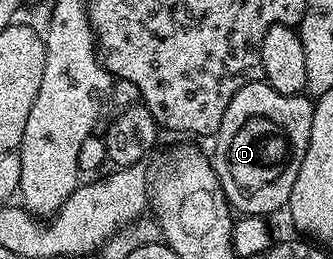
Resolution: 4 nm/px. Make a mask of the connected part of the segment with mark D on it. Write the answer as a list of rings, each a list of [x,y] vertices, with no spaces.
[[[264,81],[243,85],[243,89],[231,97],[231,105],[227,105],[227,113],[223,113],[223,121],[215,136],[217,144],[211,150],[211,162],[234,212],[269,217],[272,211],[280,207],[282,210],[288,204],[291,189],[295,186],[295,177],[299,177],[299,165],[303,165],[303,157],[311,141],[314,100],[305,98],[304,94],[279,93]]]

